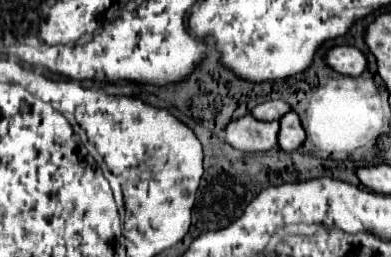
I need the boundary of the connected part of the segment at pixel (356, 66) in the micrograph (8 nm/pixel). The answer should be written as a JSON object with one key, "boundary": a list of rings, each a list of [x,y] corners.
{"boundary":[[[333,46],[323,60],[329,68],[345,76],[359,76],[367,68],[365,56],[353,46]]]}

